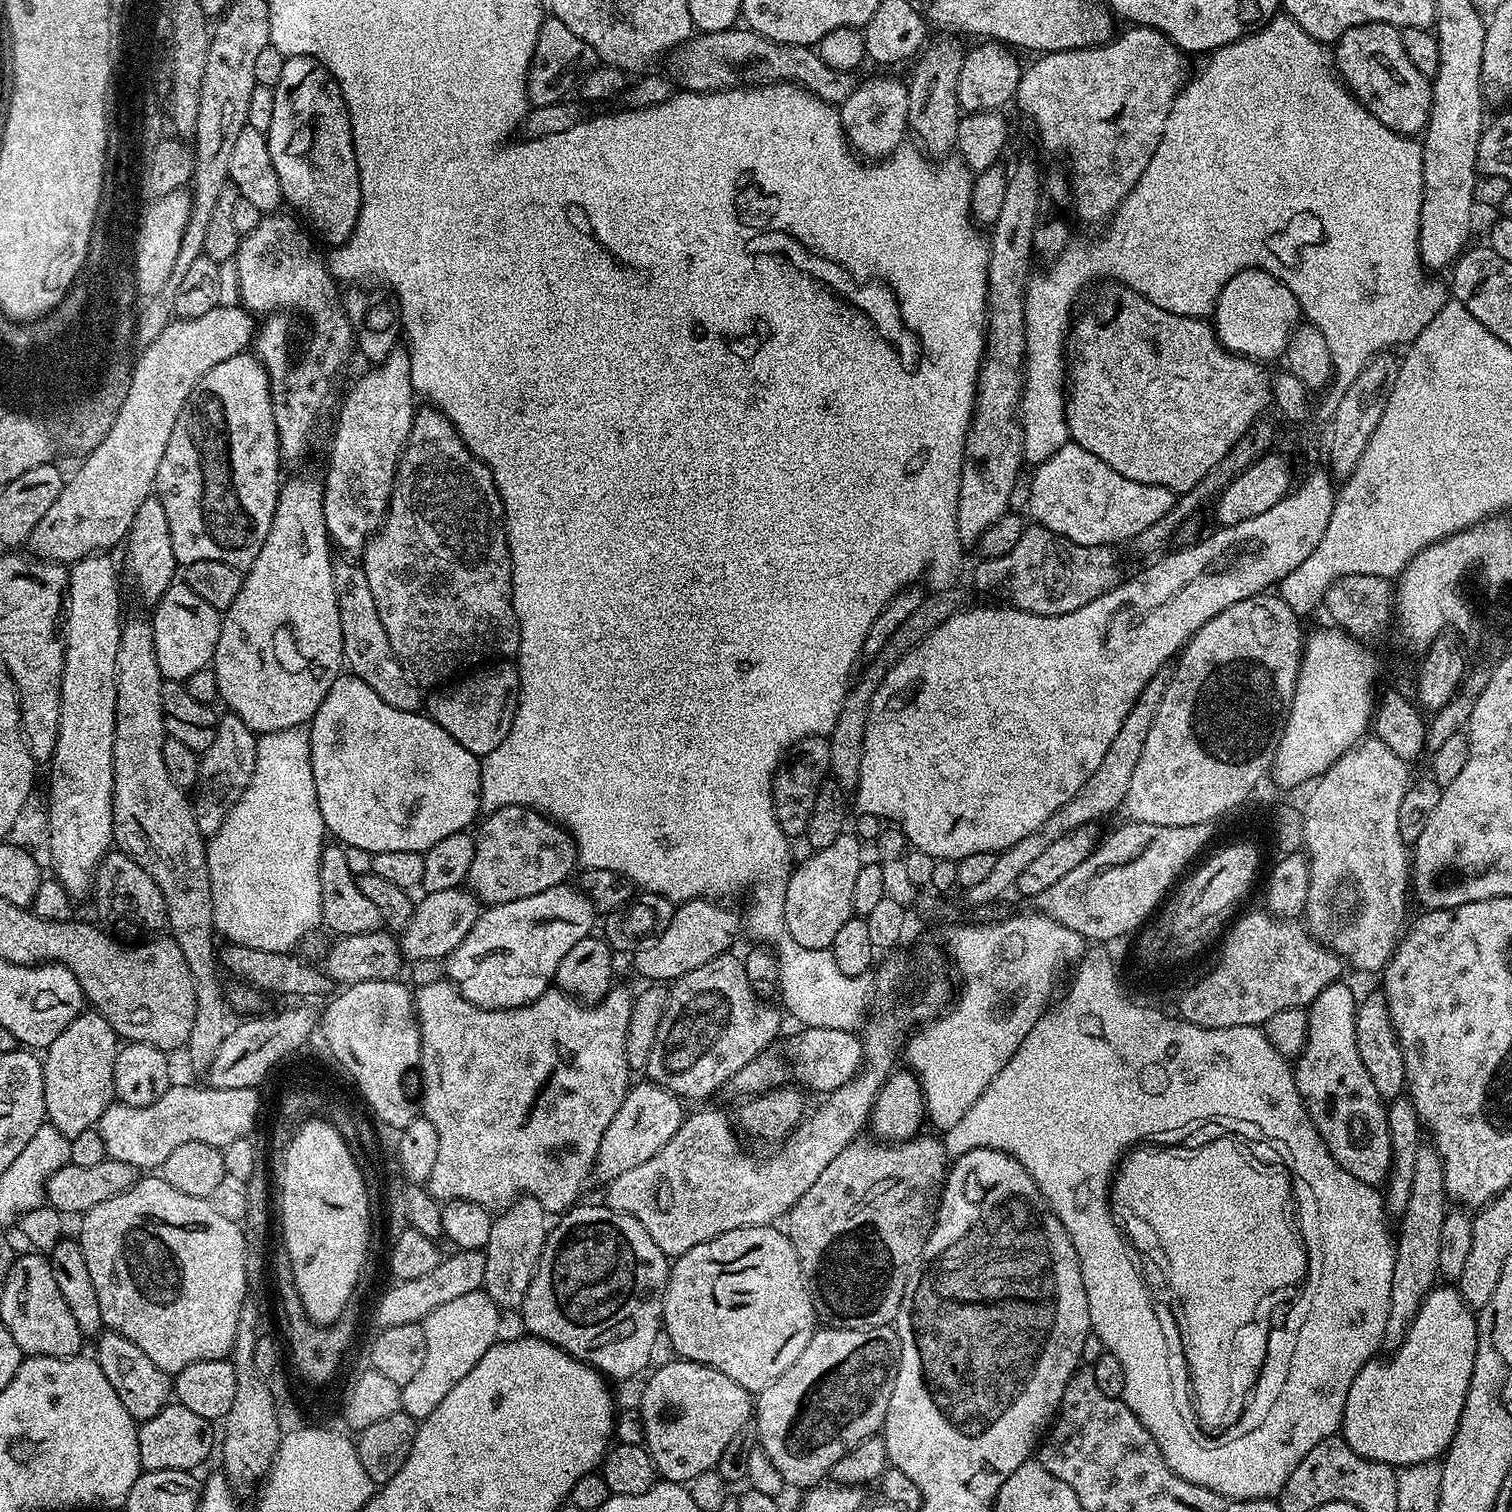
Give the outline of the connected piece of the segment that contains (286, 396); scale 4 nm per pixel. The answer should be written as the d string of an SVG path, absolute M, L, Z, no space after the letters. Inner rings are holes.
M261 215L258 226L240 237L234 259L238 270L240 304L253 314L261 312L268 316L264 321L259 321L254 337L254 355L268 375L278 442L283 459L288 461L300 460L307 454L316 423L323 418L324 412L330 411L332 407L333 411L337 407L336 383L340 380L340 371L343 370L348 355L354 352L354 324L348 321L348 316L340 305L336 277L328 271L322 256L312 252L313 237L300 229L299 219L291 220L288 216L280 215Z

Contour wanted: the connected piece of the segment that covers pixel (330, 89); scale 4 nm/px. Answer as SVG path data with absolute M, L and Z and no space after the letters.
M289 56L282 66L282 78L274 89L274 118L266 133L268 149L274 170L278 174L280 194L301 212L299 215L312 223L311 231L324 236L328 246L343 246L358 222L362 206L362 190L358 162L352 145L352 127L348 107L342 98L338 82L312 56Z

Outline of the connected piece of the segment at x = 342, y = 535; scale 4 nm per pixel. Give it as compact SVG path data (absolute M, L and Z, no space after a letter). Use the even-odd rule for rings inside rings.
M397 346L380 361L369 367L369 372L357 382L348 397L343 397L339 405L340 417L336 420L336 433L332 436L332 449L328 452L328 473L322 476L324 486L324 513L326 530L331 543L341 553L363 553L364 543L372 533L379 530L388 512L388 503L392 497L392 483L396 477L396 467L408 444L408 435L412 429L412 379L410 378L410 358L403 347Z

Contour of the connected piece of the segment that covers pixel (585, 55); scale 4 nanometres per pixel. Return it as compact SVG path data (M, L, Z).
M549 15L538 30L538 40L534 42L534 54L528 71L528 103L531 107L554 106L577 87L578 81L597 63L596 51L574 30L569 30L554 15Z

